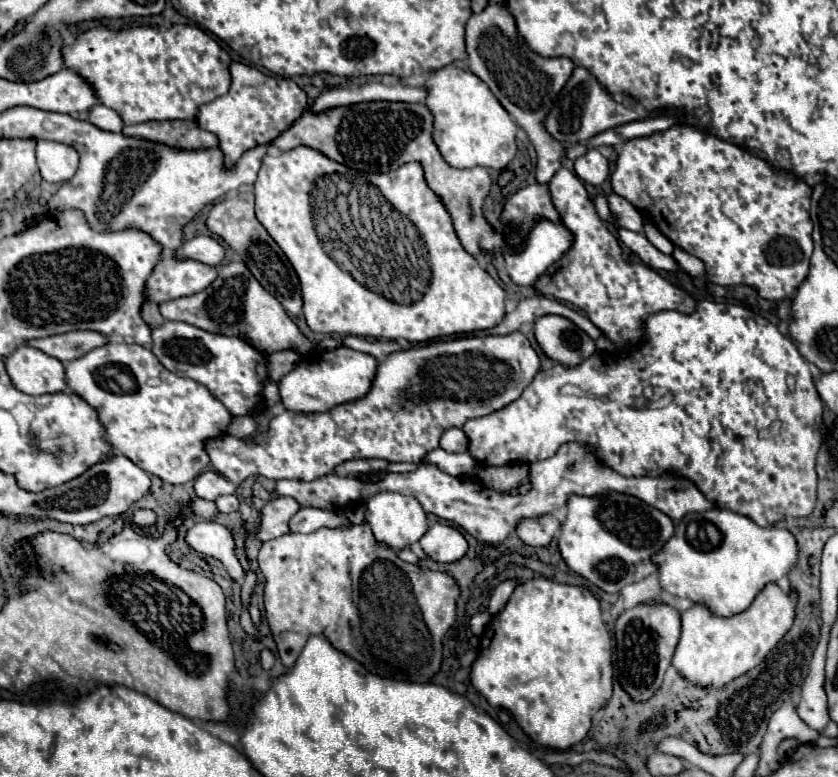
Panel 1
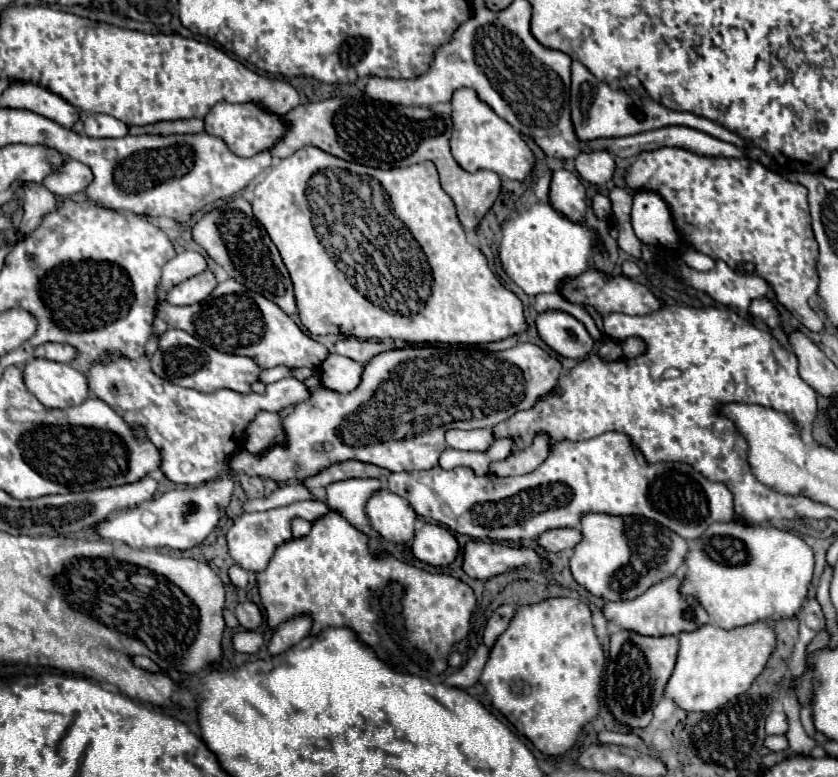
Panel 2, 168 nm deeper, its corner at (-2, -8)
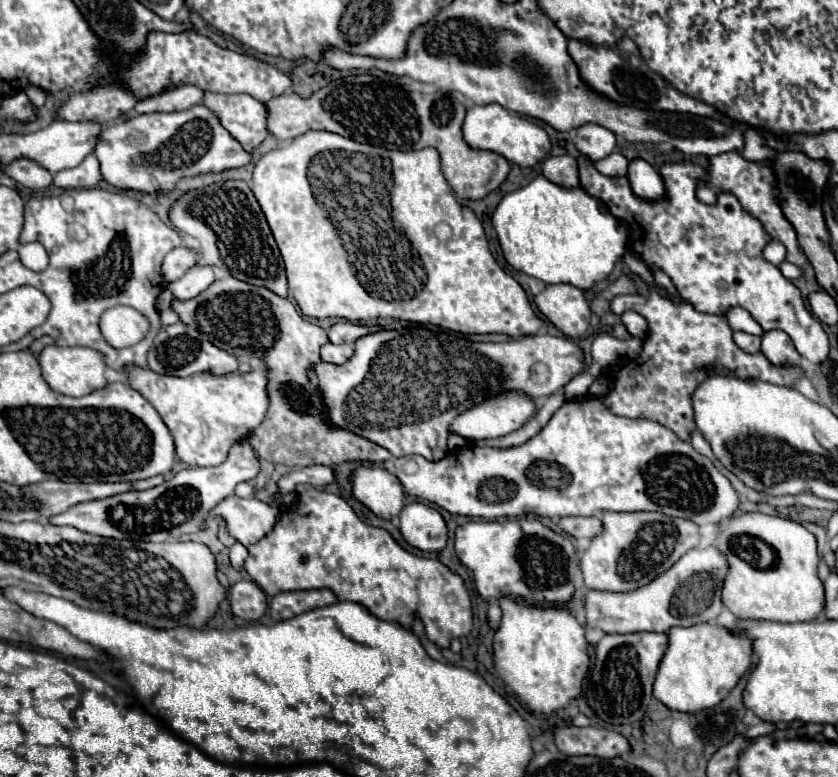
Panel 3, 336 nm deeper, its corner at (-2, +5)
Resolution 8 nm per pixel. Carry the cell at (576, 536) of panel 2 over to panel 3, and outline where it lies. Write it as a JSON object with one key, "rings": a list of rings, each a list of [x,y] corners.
{"rings":[[[562,517],[558,529],[576,539],[592,539],[602,531],[602,523],[598,517]]]}

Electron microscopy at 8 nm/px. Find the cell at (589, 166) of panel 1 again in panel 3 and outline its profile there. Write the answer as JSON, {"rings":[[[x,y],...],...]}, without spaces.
{"rings":[[[588,123],[574,131],[574,145],[592,163],[608,157],[616,149],[616,137],[606,127]]]}

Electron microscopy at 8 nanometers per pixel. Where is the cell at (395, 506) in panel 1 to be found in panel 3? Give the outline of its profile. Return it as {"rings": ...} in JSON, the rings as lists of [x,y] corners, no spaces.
{"rings":[[[360,467],[352,481],[354,497],[382,519],[398,517],[404,509],[404,489],[398,477],[378,467]]]}

